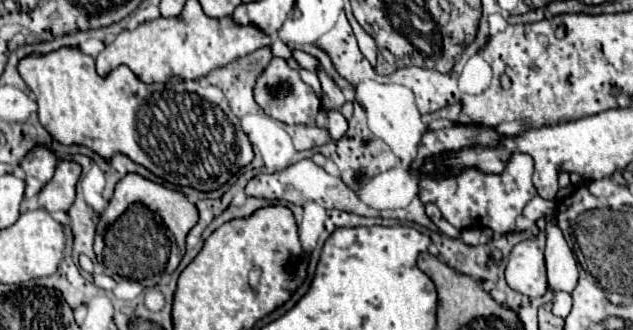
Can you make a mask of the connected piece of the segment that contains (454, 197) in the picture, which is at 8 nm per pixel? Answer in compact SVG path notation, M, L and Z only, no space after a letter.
M513 154L505 172L501 176L481 174L477 170L465 170L459 176L449 176L443 180L421 178L419 180L419 198L423 204L433 202L441 216L455 228L491 228L499 234L515 230L515 220L523 212L525 204L537 194L531 182L533 176L533 158L527 154Z

